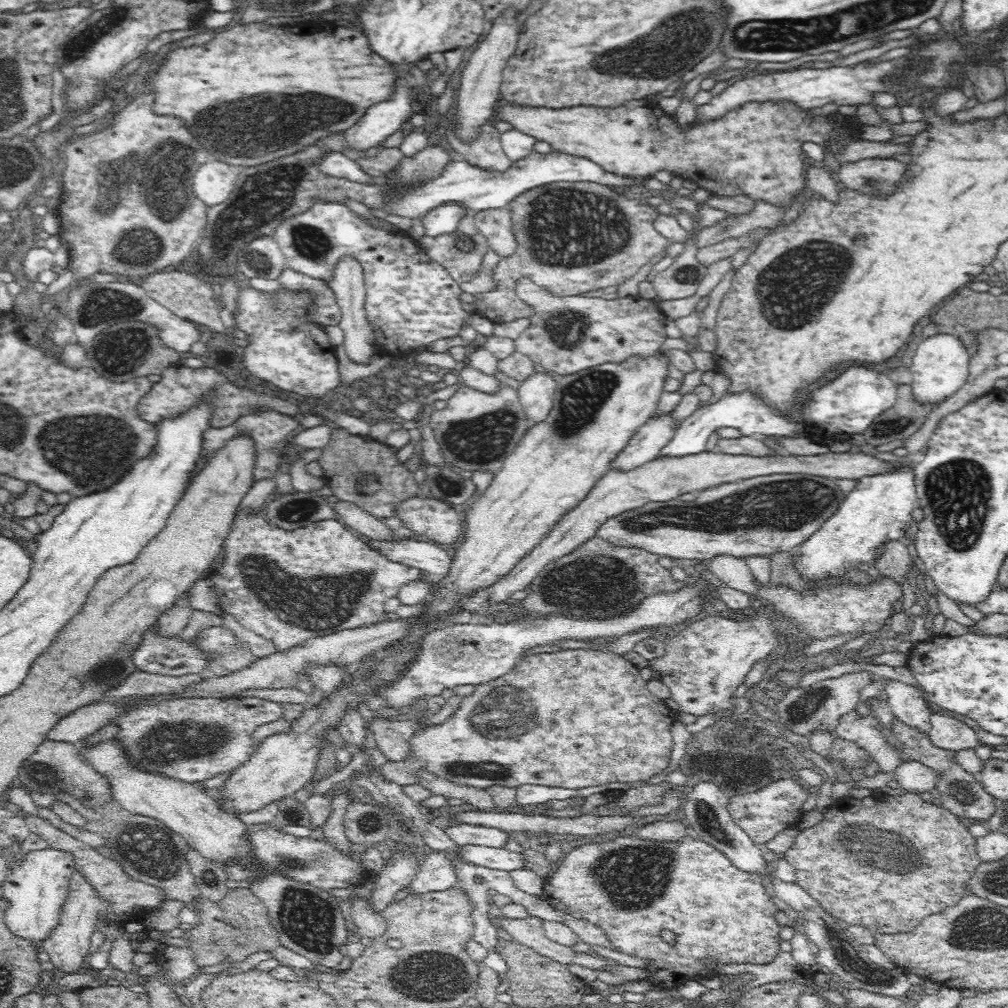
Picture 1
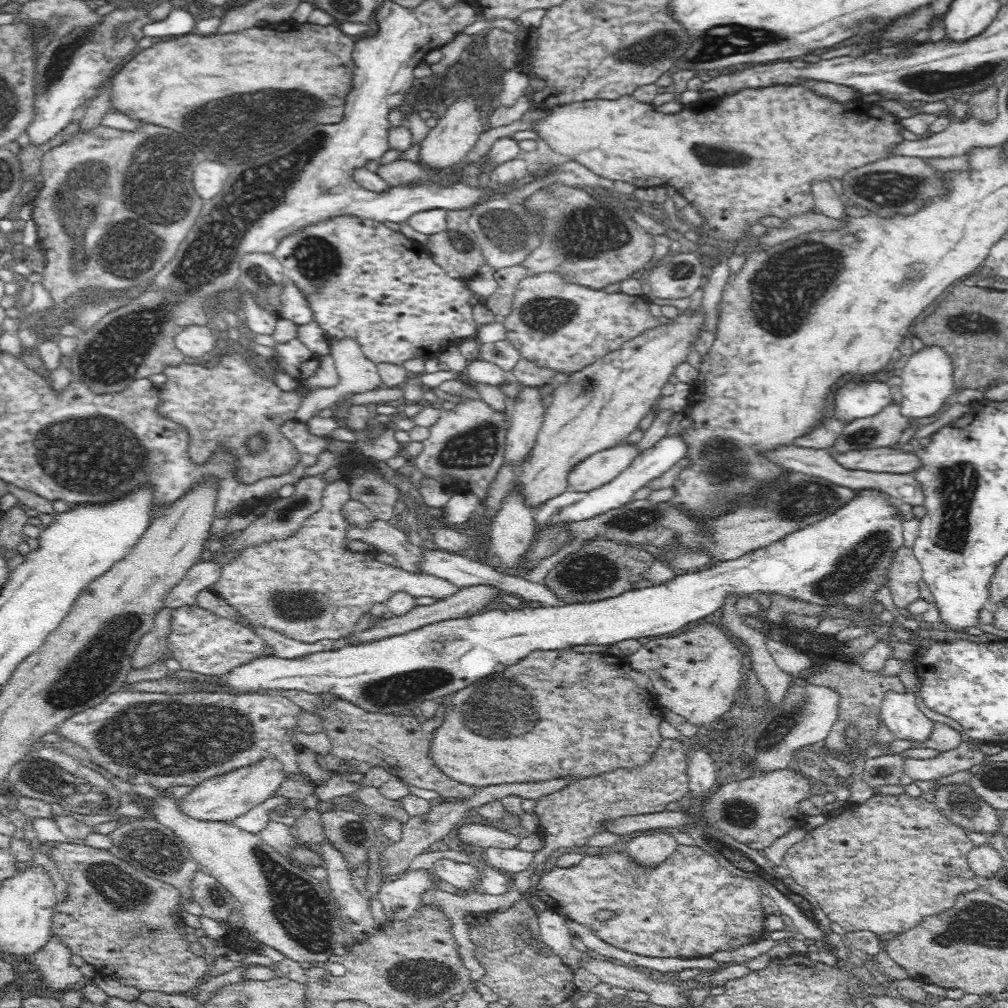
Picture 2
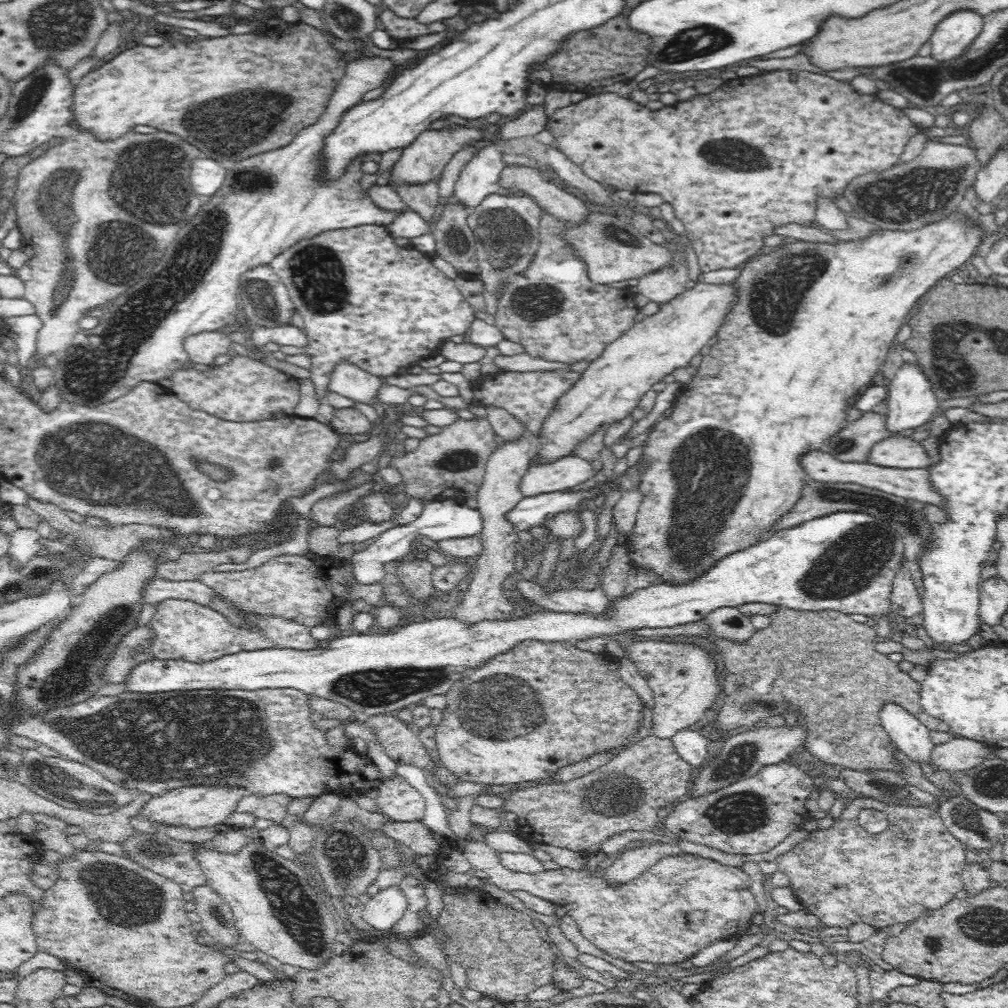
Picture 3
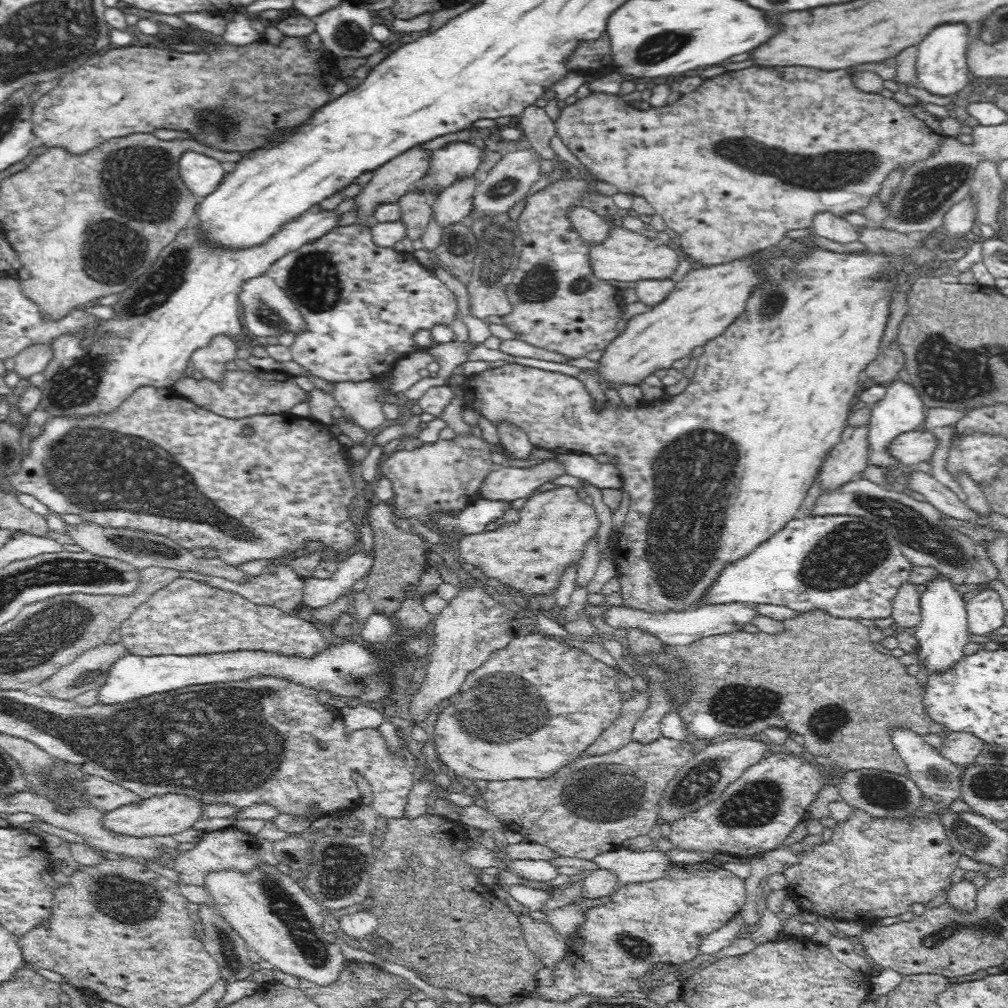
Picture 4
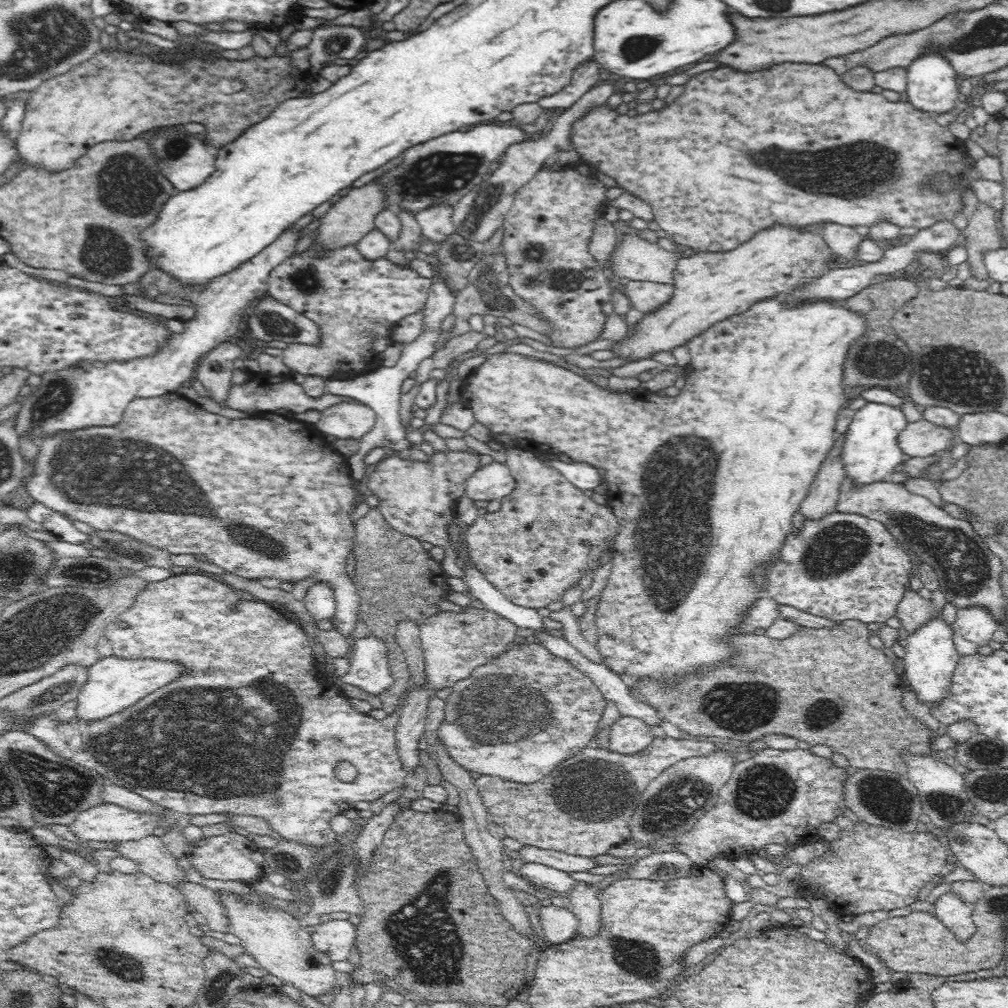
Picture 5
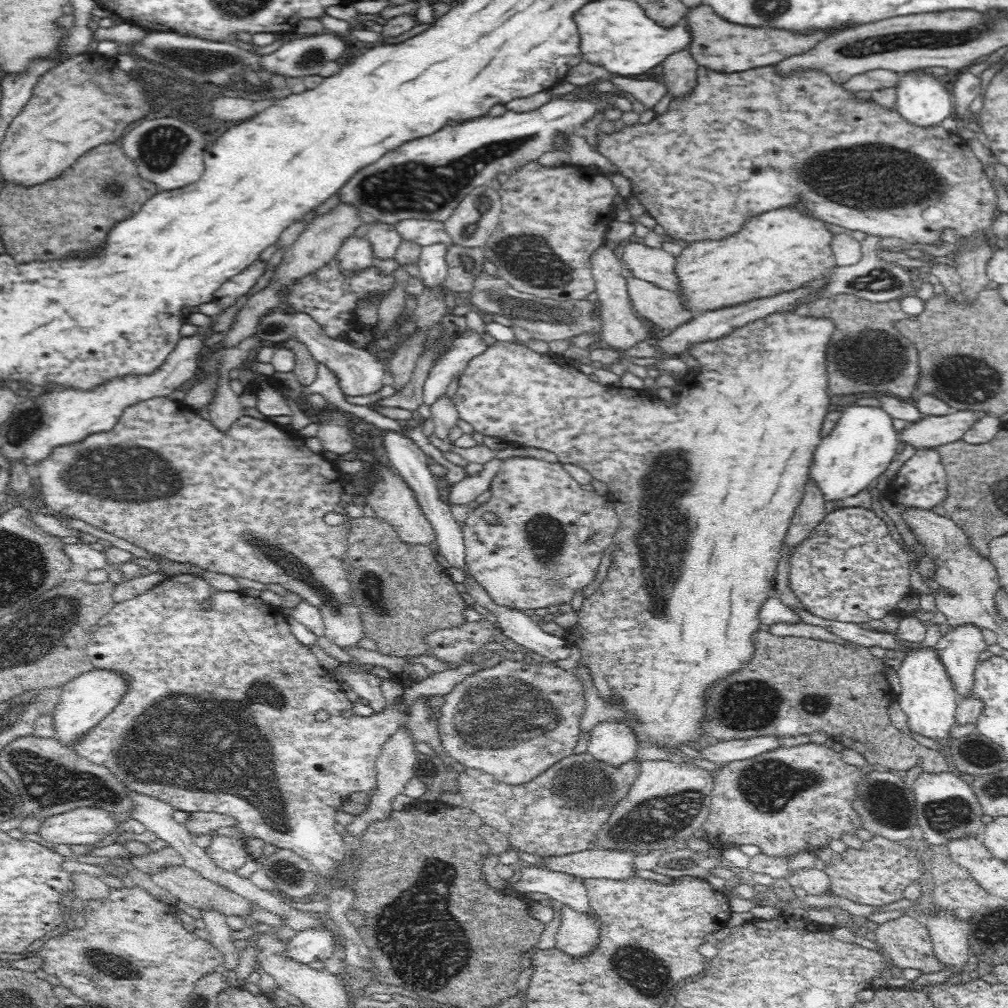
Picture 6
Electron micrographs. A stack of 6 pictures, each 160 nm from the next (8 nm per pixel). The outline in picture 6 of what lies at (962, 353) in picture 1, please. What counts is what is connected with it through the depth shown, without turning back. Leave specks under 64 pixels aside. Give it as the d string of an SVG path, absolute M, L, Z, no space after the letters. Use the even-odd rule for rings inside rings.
M852 405L842 409L830 434L814 448L808 470L808 482L814 483L826 503L855 496L875 484L887 470L897 454L899 441L892 420L880 406Z

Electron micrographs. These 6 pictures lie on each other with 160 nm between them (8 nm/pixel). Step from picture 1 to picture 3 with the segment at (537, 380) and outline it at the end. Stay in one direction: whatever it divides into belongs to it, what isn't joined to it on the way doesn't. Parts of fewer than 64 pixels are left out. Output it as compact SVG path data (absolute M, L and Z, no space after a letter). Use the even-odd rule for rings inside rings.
M526 429L520 440L504 442L503 445L498 446L486 462L484 480L478 488L476 497L477 510L483 519L483 529L480 534L483 550L478 555L474 567L471 568L470 580L468 580L468 588L464 590L464 596L460 598L460 602L457 602L456 607L452 610L453 619L461 622L467 628L472 628L472 626L486 622L486 620L498 622L498 620L514 620L516 618L512 604L508 600L508 594L503 589L503 582L508 578L510 572L517 569L516 562L519 560L520 551L518 547L519 531L512 527L512 523L508 523L504 519L504 514L508 510L512 510L516 502L524 498L518 491L518 484L532 462L528 456L531 438L531 434Z

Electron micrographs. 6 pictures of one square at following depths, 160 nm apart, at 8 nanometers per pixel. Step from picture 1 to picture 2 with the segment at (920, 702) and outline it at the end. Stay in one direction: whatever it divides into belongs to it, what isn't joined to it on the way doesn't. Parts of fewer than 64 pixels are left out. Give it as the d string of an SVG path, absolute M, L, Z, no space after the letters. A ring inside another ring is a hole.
M886 692L881 702L881 718L894 738L920 745L932 735L934 722L915 703L912 693Z

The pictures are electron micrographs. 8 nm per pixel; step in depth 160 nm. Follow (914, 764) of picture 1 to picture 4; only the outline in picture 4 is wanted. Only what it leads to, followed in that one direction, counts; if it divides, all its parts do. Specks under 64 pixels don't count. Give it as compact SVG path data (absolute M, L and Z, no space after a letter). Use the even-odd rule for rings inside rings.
M946 731L939 751L954 764L972 765L974 757L982 750L982 745L983 740L970 732Z

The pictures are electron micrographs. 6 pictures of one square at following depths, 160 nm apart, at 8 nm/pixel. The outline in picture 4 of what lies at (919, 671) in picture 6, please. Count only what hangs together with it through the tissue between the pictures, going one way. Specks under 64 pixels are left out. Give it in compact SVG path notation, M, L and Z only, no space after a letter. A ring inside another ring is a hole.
M939 573L935 577L921 594L921 623L913 634L918 641L915 652L915 656L918 656L917 662L926 668L929 676L944 674L954 668L962 660L964 646L970 638L963 595Z

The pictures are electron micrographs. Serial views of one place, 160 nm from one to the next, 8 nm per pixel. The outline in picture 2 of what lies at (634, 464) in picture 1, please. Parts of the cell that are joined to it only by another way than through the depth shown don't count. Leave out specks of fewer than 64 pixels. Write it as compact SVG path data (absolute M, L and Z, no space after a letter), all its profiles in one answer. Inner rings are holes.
M623 443L584 458L570 468L566 476L568 490L590 492L611 482L624 468L628 468L641 452L637 444Z

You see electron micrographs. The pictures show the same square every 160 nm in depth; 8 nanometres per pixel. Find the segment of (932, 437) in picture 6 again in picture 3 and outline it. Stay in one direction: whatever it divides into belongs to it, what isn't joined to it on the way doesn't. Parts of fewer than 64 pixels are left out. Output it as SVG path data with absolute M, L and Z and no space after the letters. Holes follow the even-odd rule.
M910 433L890 435L884 437L871 450L868 463L876 464L877 466L888 466L892 468L928 468L932 461L928 458L922 442L912 440Z

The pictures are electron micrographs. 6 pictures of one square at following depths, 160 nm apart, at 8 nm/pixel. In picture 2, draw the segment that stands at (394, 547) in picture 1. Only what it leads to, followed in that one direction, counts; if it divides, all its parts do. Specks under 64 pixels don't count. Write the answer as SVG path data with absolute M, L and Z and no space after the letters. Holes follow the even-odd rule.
M424 550L422 562L420 562L420 570L423 570L425 574L443 578L443 580L449 581L458 589L487 585L502 592L504 591L515 595L518 598L524 598L524 600L538 602L538 604L542 604L542 606L566 605L566 601L556 594L556 592L553 592L548 586L544 586L542 582L536 584L536 582L528 582L525 578L501 573L498 569L478 561L470 560L470 558L466 558L465 555L444 552L442 550Z

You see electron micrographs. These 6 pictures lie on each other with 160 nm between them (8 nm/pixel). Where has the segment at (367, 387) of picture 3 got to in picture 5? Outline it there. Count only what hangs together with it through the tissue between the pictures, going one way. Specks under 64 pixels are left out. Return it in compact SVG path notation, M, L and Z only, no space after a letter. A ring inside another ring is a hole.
M340 402L330 408L321 410L320 419L315 425L316 429L322 434L330 434L336 440L357 440L364 436L366 431L373 425L375 412L368 405L358 402Z

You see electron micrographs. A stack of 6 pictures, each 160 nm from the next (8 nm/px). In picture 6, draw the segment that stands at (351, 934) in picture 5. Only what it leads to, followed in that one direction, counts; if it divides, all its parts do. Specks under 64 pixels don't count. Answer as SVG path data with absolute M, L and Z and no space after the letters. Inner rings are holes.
M303 930L288 939L284 948L284 957L296 963L309 965L312 962L325 961L336 952L334 936L326 930Z

